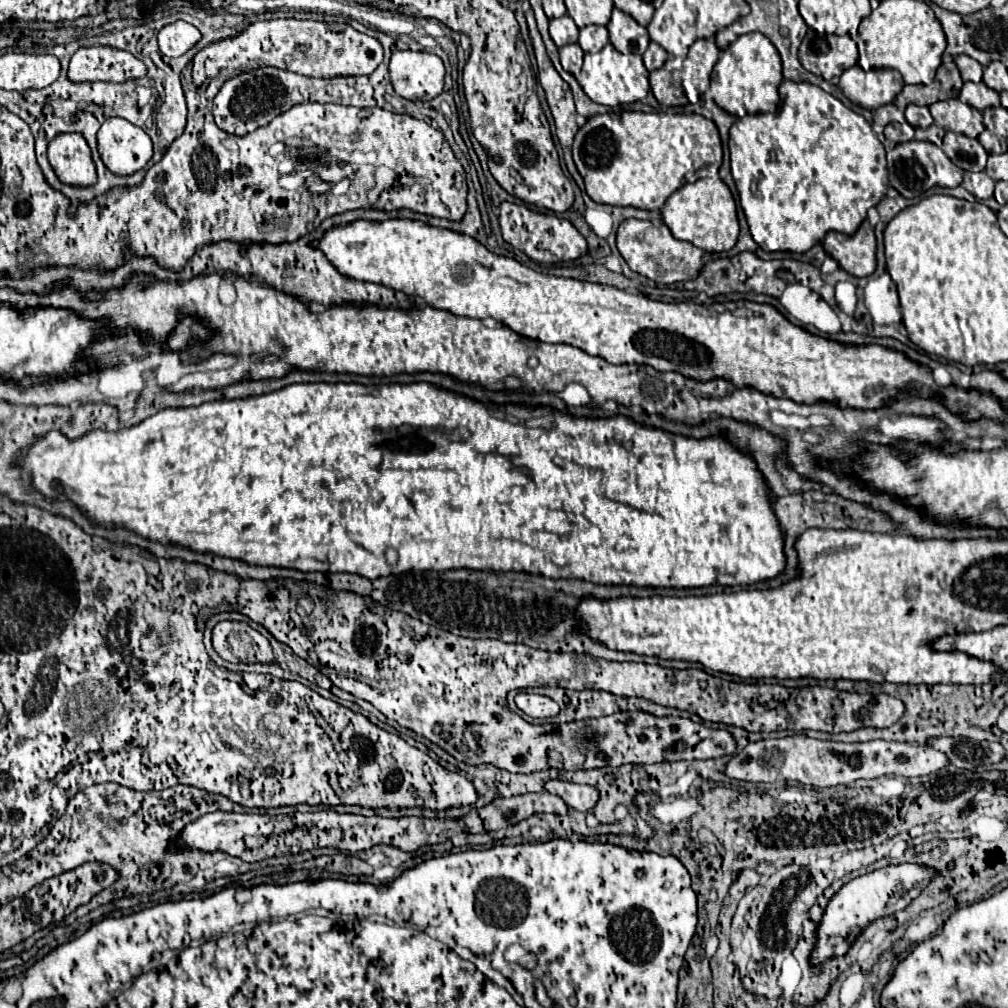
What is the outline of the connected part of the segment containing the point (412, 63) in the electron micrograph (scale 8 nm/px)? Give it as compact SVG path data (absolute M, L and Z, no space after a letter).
M398 50L390 58L390 78L398 96L426 102L444 88L444 64L430 52Z

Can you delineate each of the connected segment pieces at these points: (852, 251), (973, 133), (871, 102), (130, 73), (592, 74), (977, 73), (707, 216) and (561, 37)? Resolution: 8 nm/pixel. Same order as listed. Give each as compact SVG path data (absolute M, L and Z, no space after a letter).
M866 220L852 236L828 232L822 246L828 256L856 278L870 276L876 270L876 238Z
M958 98L932 104L930 114L934 118L934 124L970 138L976 138L984 130L982 112L970 108L968 104L962 104Z
M854 66L842 72L838 86L852 104L858 104L866 110L876 110L894 102L904 86L904 80L900 72L894 70L864 72L860 66Z
M82 46L74 52L68 68L68 78L74 82L126 82L144 74L146 66L142 60L112 46Z
M612 44L604 46L596 54L584 54L584 66L580 72L578 84L586 92L590 100L604 106L622 106L632 104L636 100L646 98L650 84L648 84L648 70L642 64L642 58L638 54L622 54Z
M956 56L954 58L960 74L962 74L962 80L970 80L970 82L982 82L982 65L978 64L974 58L970 56Z
M702 178L678 188L662 206L662 220L676 240L686 240L704 252L726 252L738 240L737 205L720 178Z
M564 14L560 18L550 20L550 36L558 48L572 44L578 40L578 26L574 24L574 20L568 14Z

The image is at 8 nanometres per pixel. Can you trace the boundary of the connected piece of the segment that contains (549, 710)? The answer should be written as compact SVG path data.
M520 692L516 696L516 706L532 718L554 718L560 714L560 706L552 698L538 696L538 694Z

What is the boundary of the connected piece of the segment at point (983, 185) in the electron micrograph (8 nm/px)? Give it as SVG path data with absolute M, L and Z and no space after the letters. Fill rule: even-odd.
M964 172L962 186L980 200L994 194L994 180L986 172Z

